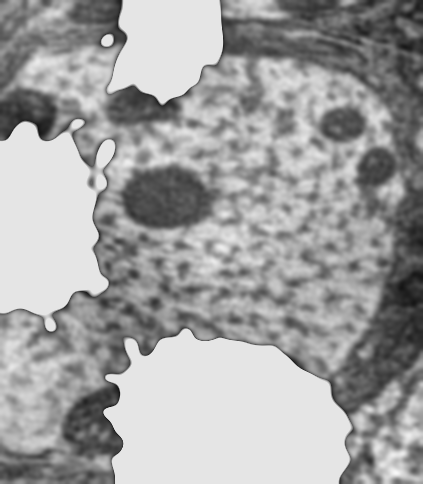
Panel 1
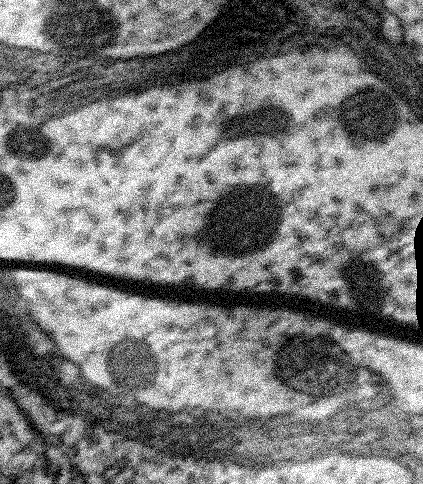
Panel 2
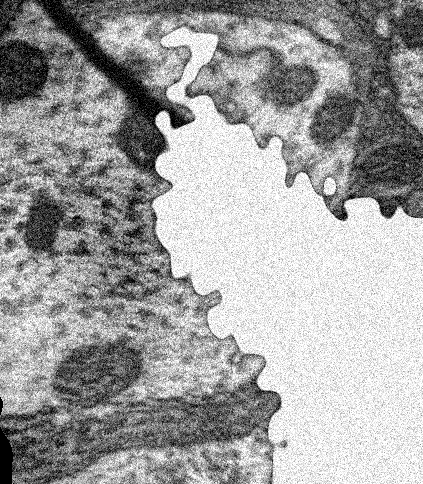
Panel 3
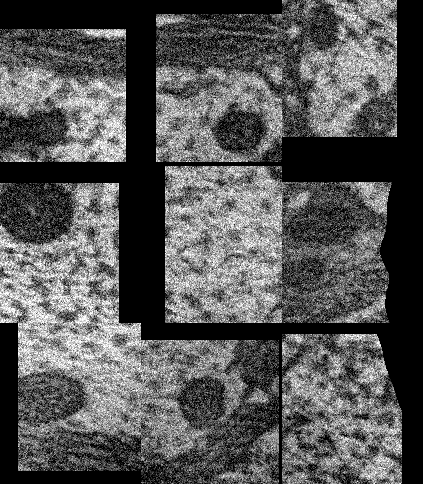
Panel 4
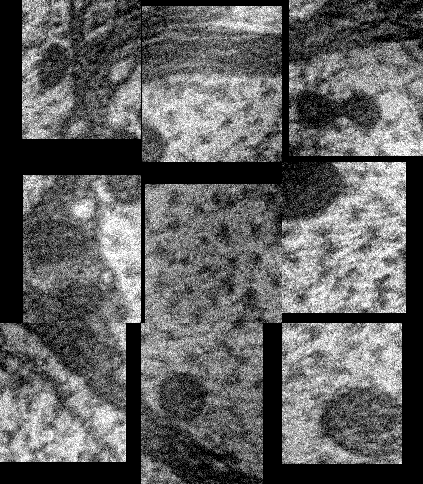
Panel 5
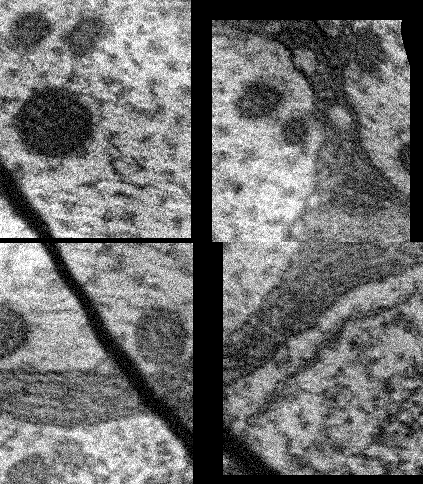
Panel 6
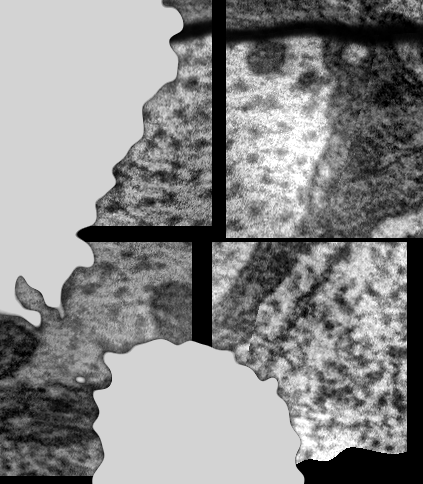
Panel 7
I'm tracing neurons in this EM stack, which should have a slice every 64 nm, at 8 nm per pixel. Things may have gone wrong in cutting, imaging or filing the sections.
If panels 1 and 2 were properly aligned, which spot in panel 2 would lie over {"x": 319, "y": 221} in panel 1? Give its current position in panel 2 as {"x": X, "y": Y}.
{"x": 61, "y": 236}

